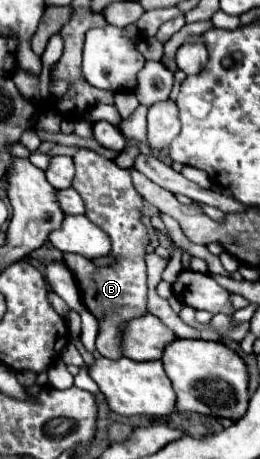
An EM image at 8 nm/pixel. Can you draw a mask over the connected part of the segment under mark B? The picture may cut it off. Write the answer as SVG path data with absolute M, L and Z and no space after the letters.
M87 148L77 150L73 160L77 168L73 188L81 194L89 220L109 234L111 246L113 246L111 256L115 256L117 262L109 268L97 268L89 258L83 258L79 254L63 254L63 260L77 278L81 302L99 320L99 336L97 336L99 354L111 360L117 360L123 356L121 352L123 324L147 312L145 310L147 272L145 272L143 256L145 256L145 246L149 244L149 238L147 238L147 228L141 222L143 198L135 192L129 170L119 170L115 162L101 158L99 154Z

